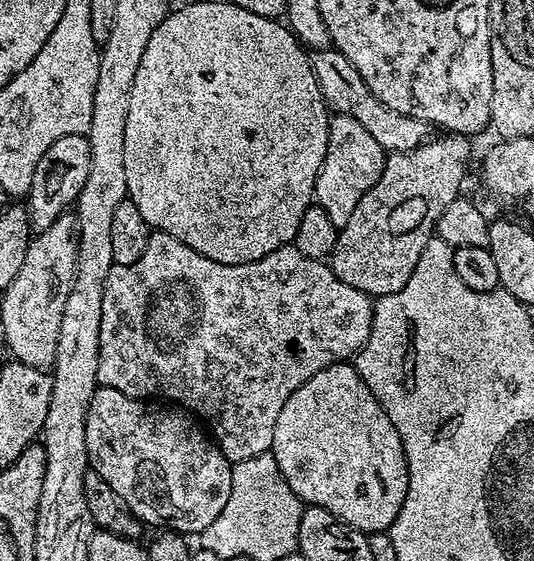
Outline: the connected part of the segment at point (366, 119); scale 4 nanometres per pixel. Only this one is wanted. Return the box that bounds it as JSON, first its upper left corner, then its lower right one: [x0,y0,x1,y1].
[310,48,433,153]

